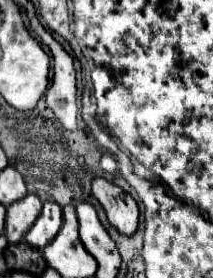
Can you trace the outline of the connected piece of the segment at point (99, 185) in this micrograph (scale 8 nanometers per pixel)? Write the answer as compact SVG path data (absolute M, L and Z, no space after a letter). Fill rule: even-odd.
M94 177L92 179L92 195L100 201L102 209L108 215L108 221L124 235L132 235L138 227L138 205L136 201L122 191L118 185Z

